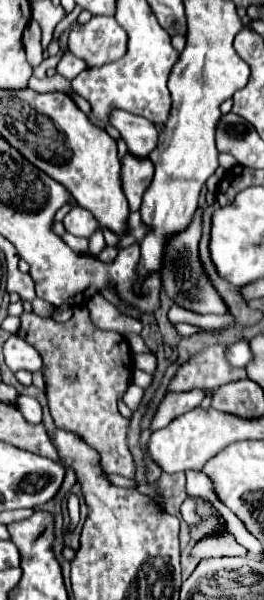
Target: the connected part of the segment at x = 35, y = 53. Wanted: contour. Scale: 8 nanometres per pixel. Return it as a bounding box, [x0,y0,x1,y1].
[23,19,44,68]

